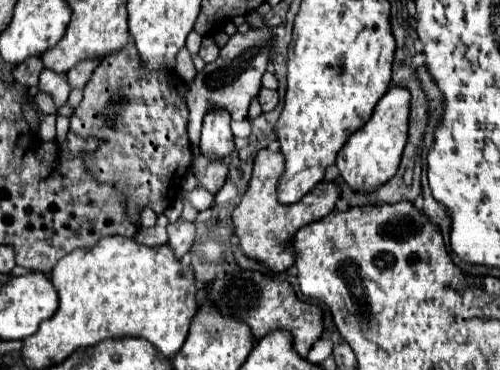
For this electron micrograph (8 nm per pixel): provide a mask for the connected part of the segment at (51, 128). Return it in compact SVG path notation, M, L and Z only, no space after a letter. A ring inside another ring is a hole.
M39 115L39 117L41 117L39 137L43 141L53 141L55 139L55 115Z

